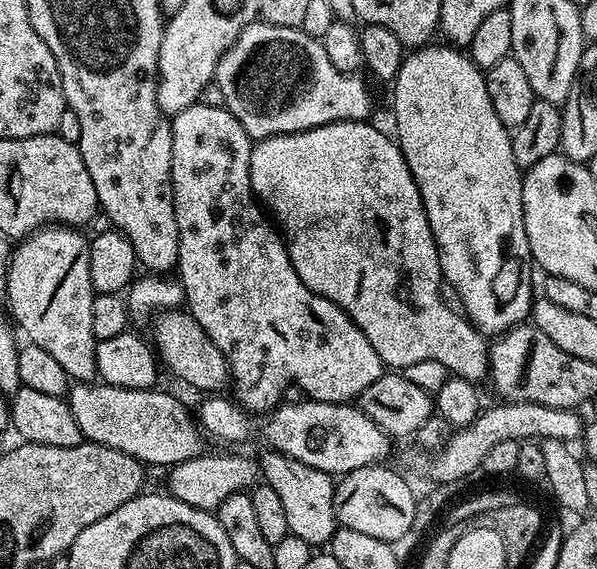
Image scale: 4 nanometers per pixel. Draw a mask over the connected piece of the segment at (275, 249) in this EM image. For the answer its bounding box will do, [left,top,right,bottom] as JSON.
[170,100,386,412]

